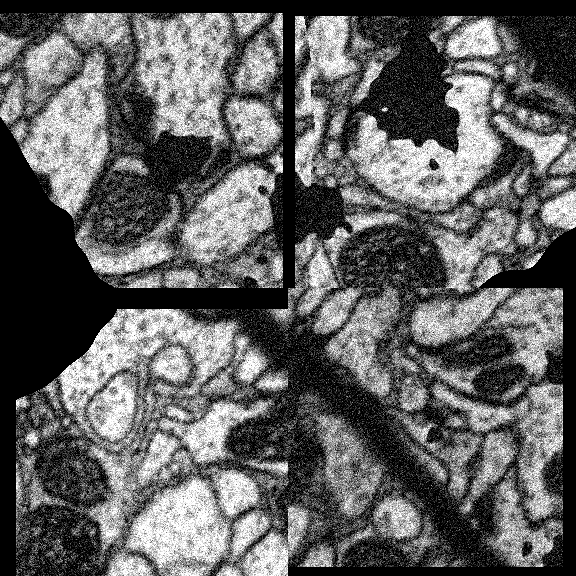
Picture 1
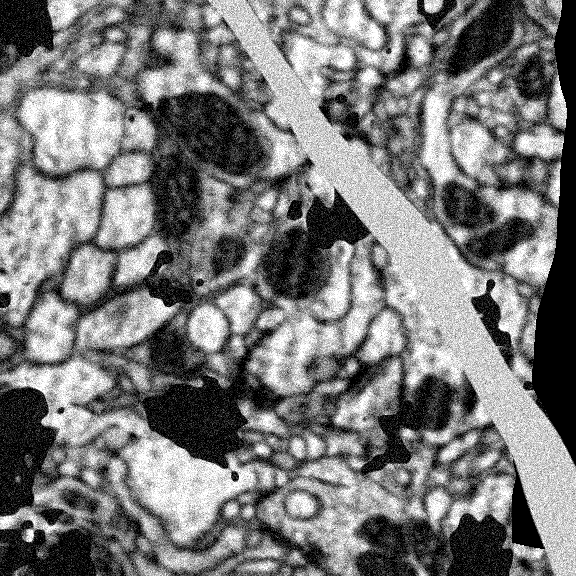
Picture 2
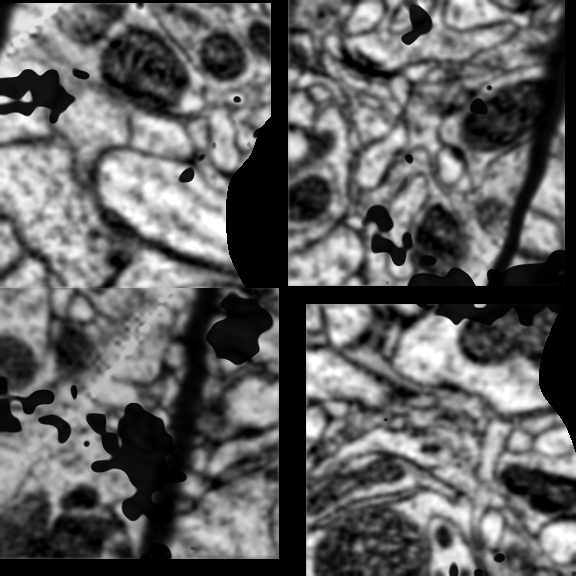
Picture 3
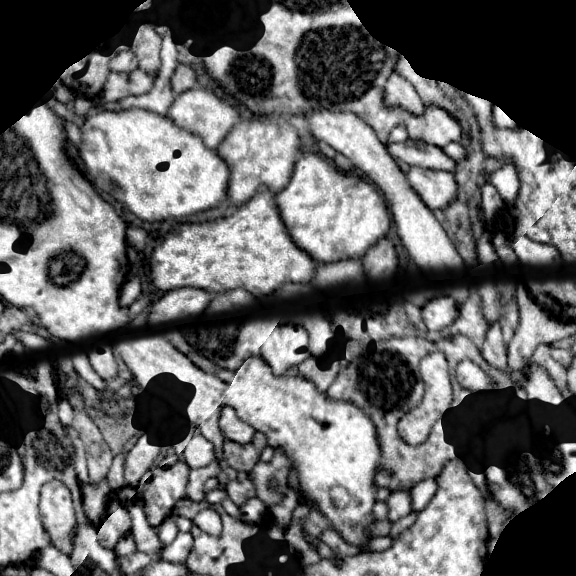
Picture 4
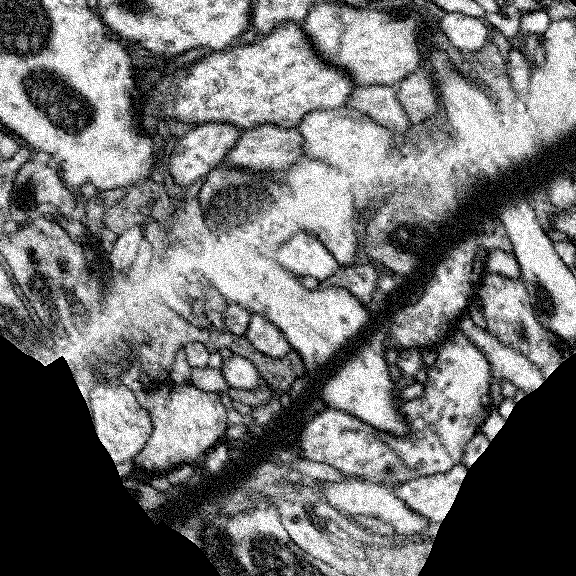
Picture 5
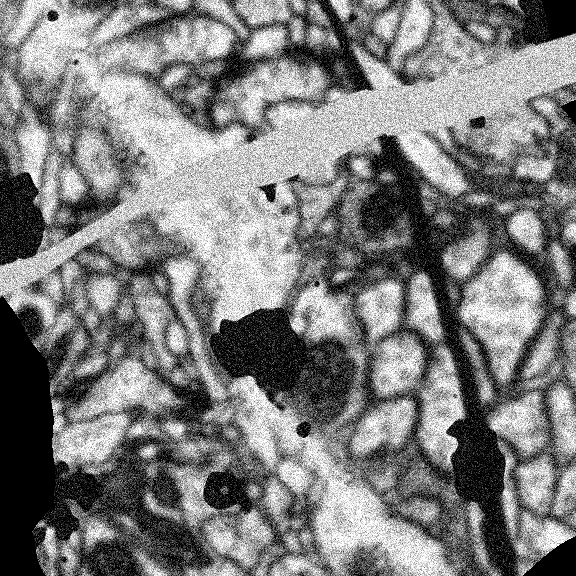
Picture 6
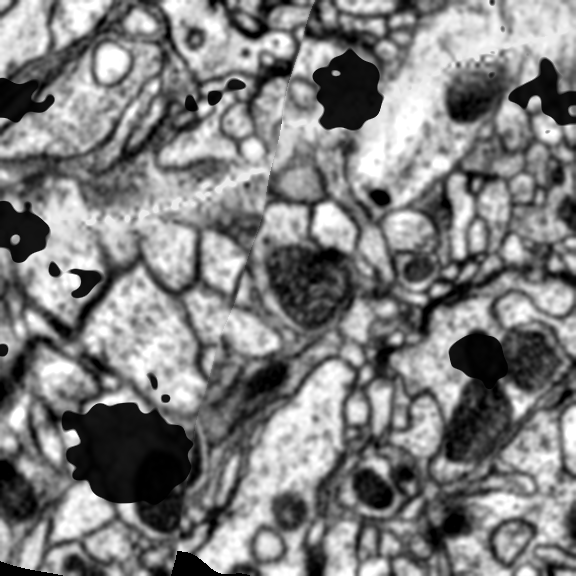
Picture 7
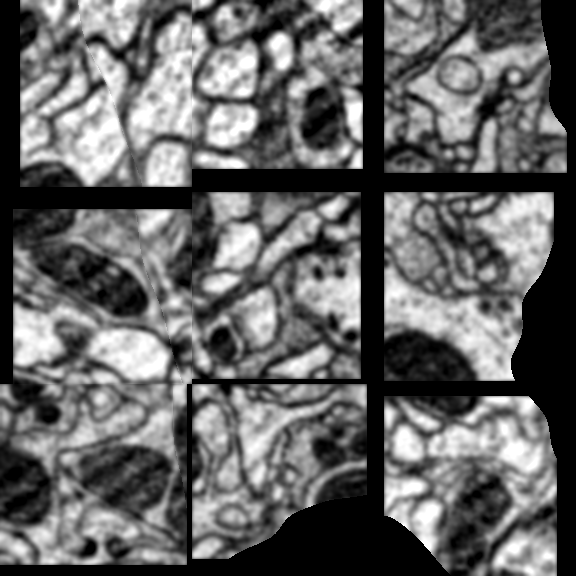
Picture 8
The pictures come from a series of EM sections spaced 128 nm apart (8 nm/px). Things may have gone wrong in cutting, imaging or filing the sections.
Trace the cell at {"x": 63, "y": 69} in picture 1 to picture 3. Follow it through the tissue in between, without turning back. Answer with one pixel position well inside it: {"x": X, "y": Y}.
{"x": 154, "y": 135}

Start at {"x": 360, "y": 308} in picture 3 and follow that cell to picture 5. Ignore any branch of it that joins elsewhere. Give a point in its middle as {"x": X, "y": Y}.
{"x": 203, "y": 149}

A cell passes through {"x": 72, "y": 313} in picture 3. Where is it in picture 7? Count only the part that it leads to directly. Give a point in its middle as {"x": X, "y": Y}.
{"x": 386, "y": 50}

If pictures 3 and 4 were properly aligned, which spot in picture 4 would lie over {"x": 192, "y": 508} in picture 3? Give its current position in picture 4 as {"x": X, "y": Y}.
{"x": 77, "y": 526}

